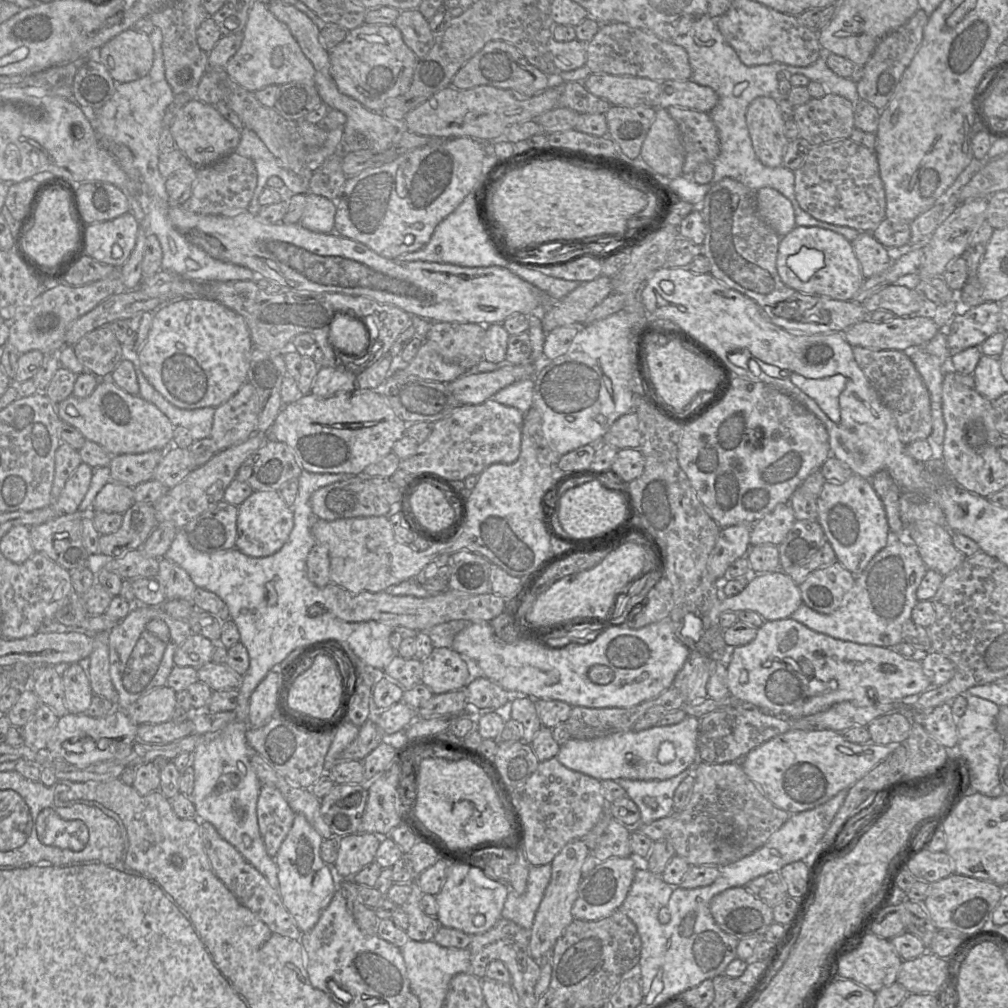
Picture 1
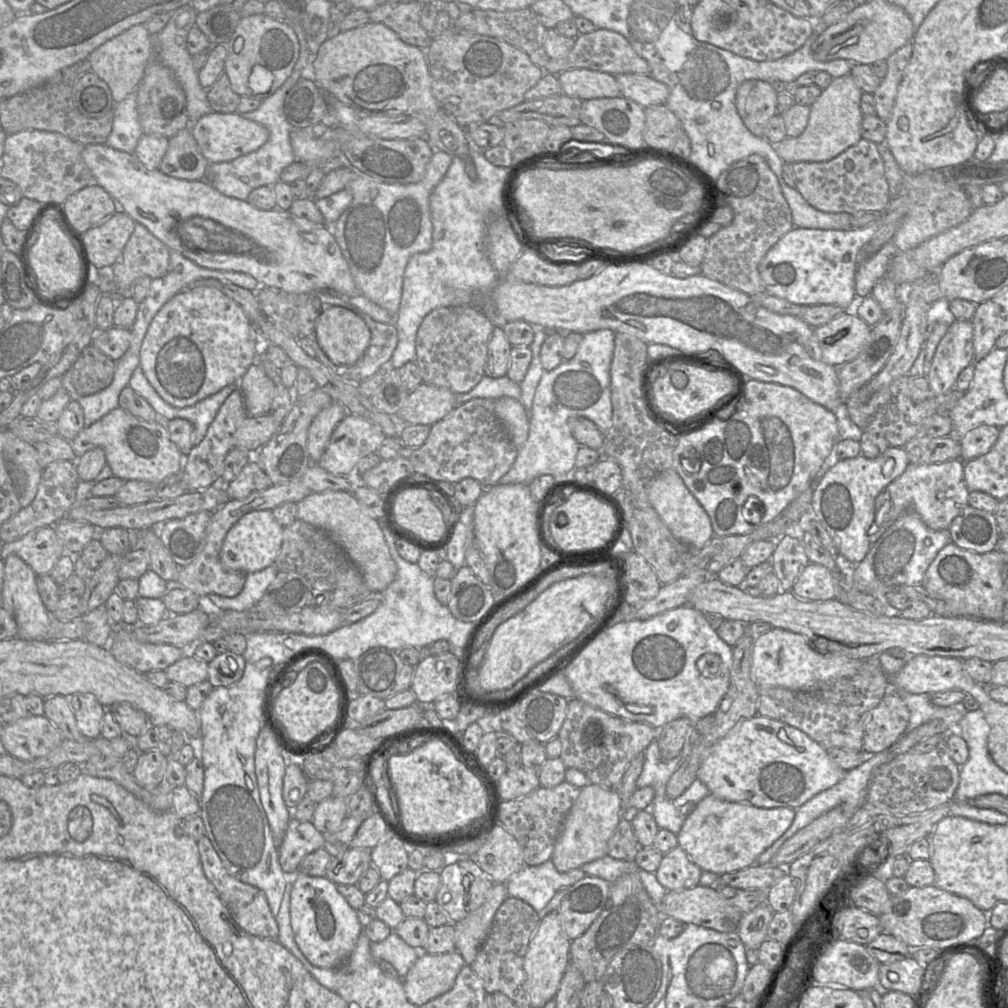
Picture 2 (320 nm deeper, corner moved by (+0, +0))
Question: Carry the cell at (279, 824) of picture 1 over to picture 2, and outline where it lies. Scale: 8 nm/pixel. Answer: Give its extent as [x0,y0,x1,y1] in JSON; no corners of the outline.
[278,816,325,877]

